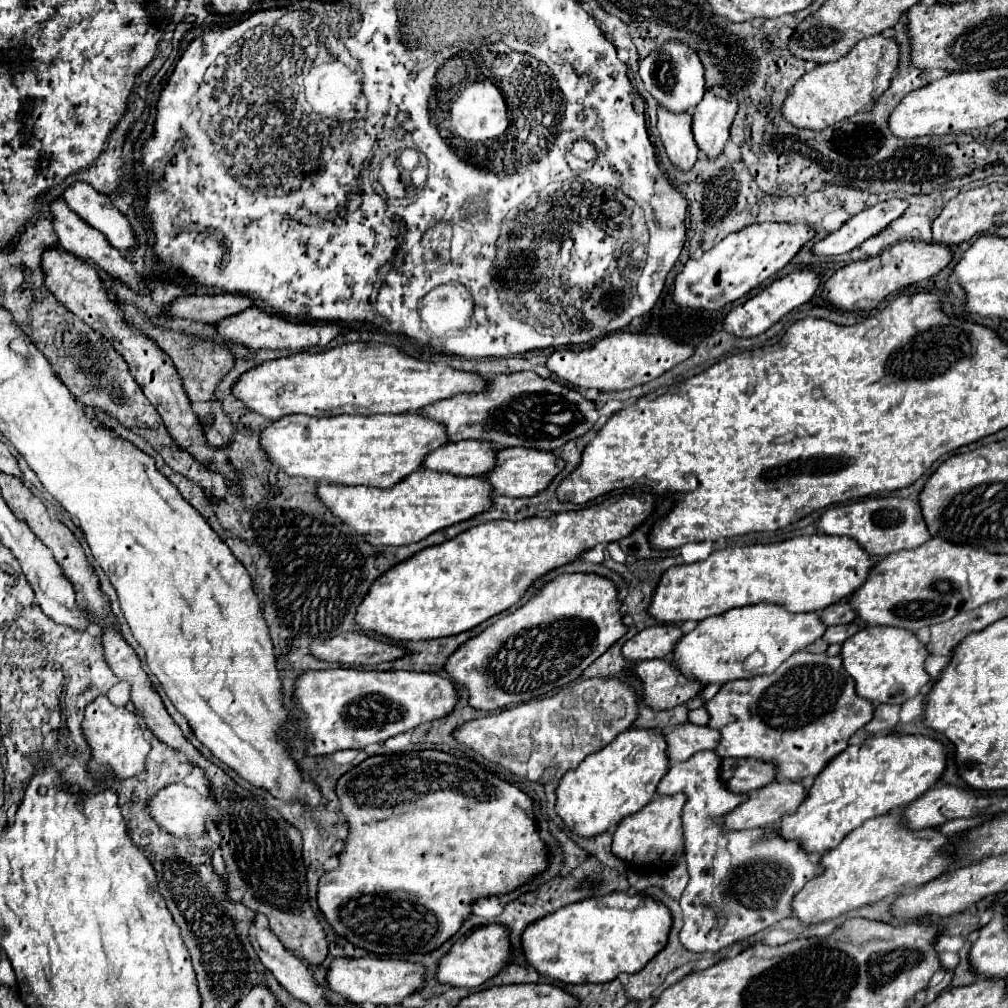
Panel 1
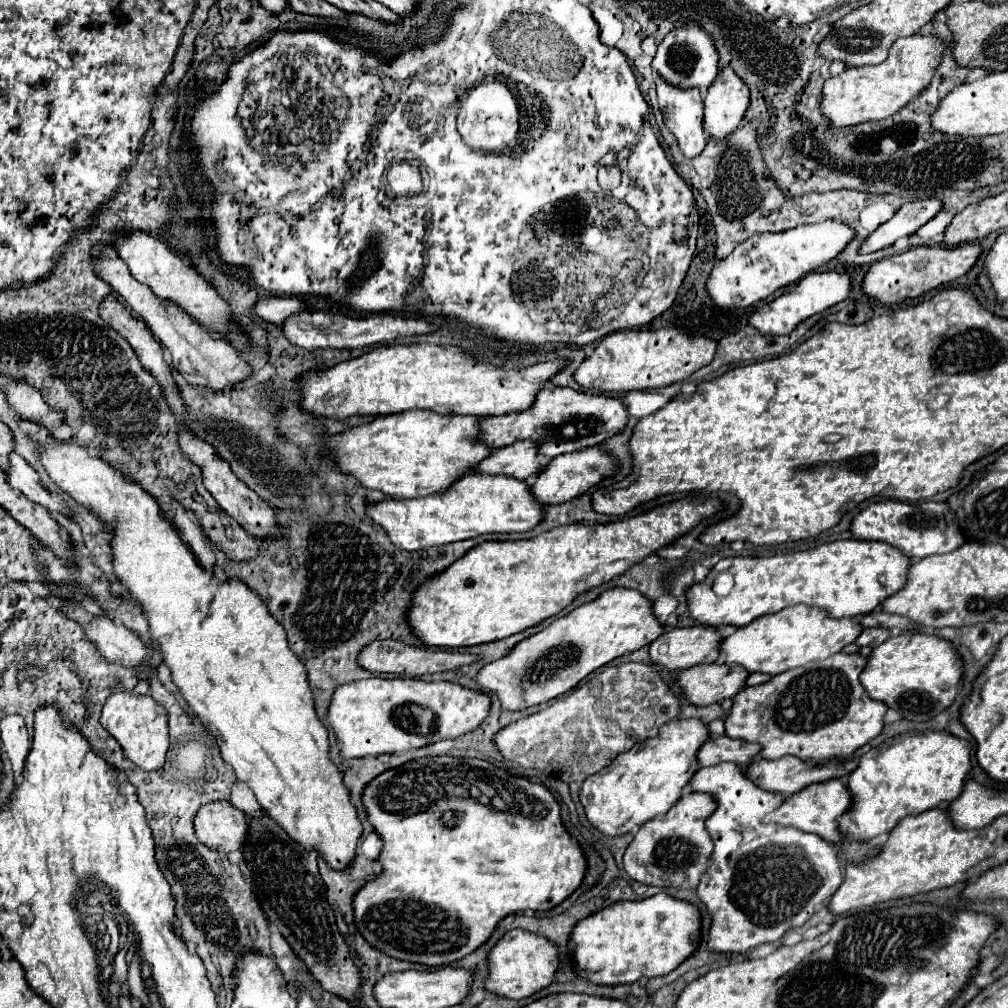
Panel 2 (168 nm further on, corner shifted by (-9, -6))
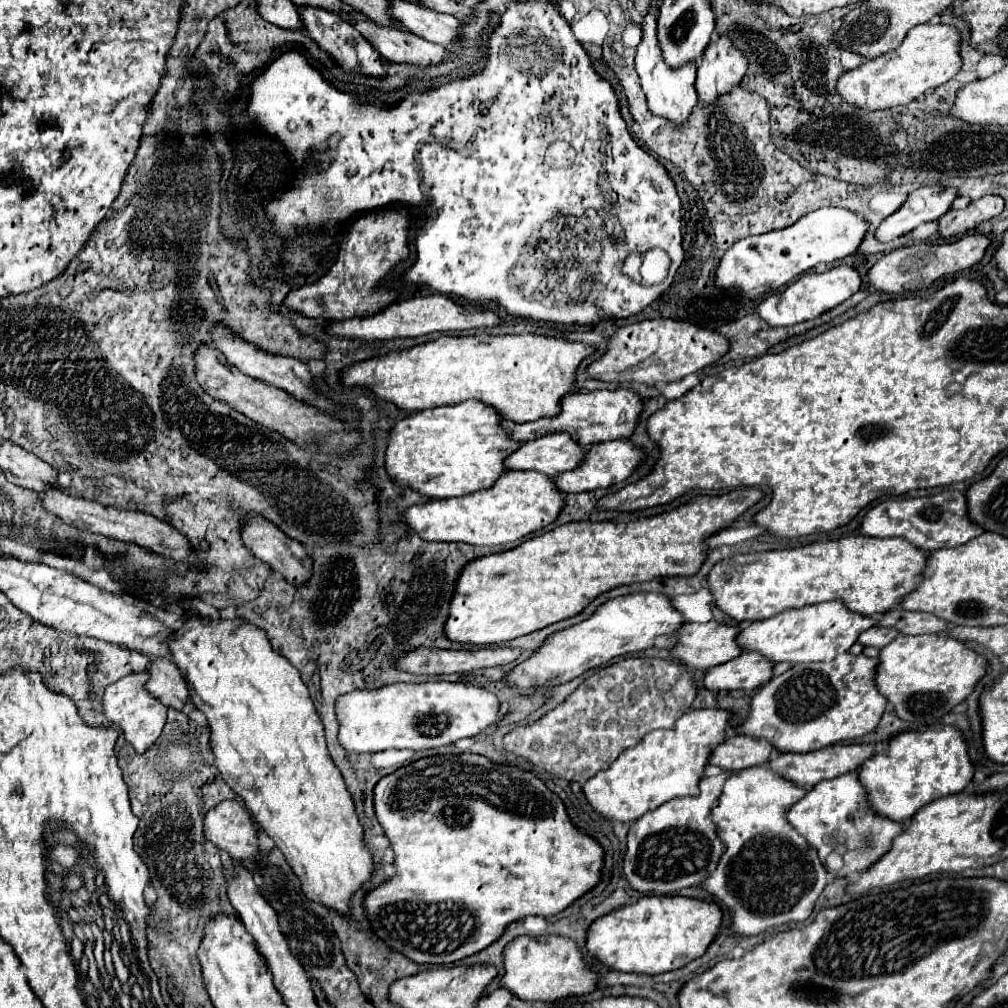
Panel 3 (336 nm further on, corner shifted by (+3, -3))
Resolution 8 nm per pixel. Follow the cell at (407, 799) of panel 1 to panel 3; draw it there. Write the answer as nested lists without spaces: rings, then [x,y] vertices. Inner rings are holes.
[[[468,753],[458,755],[458,757],[432,755],[432,757],[422,757],[418,761],[412,761],[406,767],[396,769],[394,773],[382,777],[376,783],[374,811],[376,811],[378,823],[382,825],[386,837],[390,839],[390,847],[394,851],[396,875],[386,879],[382,885],[374,887],[372,891],[368,891],[364,895],[366,919],[372,927],[372,931],[378,935],[378,939],[382,939],[386,945],[390,945],[390,949],[398,949],[400,953],[404,953],[404,957],[410,957],[414,963],[420,963],[420,965],[448,965],[448,963],[460,961],[468,955],[474,955],[474,953],[482,951],[484,947],[488,947],[492,941],[496,941],[502,935],[502,931],[508,927],[508,923],[528,917],[530,905],[532,905],[534,915],[552,917],[552,915],[560,913],[562,909],[566,909],[574,899],[578,899],[580,895],[590,891],[600,879],[604,851],[592,837],[578,831],[570,823],[564,803],[530,771],[524,771],[514,765],[492,763],[490,759],[486,759],[482,755],[468,755]]]

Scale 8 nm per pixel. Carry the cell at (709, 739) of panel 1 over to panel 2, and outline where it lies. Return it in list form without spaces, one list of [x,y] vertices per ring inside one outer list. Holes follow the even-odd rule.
[[[720,736],[720,738],[710,738],[700,748],[698,762],[700,766],[714,766],[720,762],[734,762],[734,764],[746,766],[760,756],[760,750],[762,750],[760,744]]]

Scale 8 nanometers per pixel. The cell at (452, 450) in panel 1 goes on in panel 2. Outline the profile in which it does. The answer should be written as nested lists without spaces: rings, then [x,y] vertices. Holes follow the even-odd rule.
[[[530,440],[516,442],[506,448],[494,450],[486,460],[478,464],[476,472],[506,474],[506,476],[528,480],[532,476],[538,476],[542,470],[542,464],[536,460],[536,456],[538,456],[538,444]]]

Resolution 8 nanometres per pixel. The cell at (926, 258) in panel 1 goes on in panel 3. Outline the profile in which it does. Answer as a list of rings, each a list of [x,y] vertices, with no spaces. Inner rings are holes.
[[[974,233],[974,235],[962,237],[954,243],[944,243],[944,245],[918,243],[918,245],[902,247],[902,249],[882,255],[868,271],[868,279],[870,279],[870,285],[882,293],[904,293],[904,291],[924,289],[944,275],[958,273],[962,269],[976,265],[982,259],[988,245],[990,245],[990,241],[984,235]]]

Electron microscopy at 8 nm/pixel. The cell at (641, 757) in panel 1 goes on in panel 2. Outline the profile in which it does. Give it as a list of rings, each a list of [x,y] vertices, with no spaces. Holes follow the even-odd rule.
[[[680,718],[664,724],[660,732],[664,734],[636,744],[630,752],[618,756],[610,768],[604,768],[602,772],[584,780],[580,802],[592,826],[596,826],[602,834],[622,836],[644,822],[666,814],[666,810],[678,802],[682,790],[698,770],[696,752],[710,740],[708,724],[698,718]]]

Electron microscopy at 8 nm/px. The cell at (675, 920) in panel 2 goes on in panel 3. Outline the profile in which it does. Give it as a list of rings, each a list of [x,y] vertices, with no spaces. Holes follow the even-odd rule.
[[[652,895],[598,917],[586,931],[586,951],[612,971],[658,975],[674,971],[700,957],[718,935],[722,911],[716,903]]]

